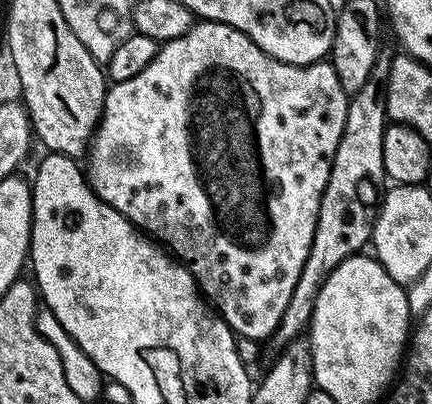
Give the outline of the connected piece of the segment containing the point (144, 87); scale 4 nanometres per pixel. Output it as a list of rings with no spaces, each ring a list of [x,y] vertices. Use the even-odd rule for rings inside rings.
[[[202,19],[184,35],[165,42],[159,48],[156,59],[152,59],[152,63],[148,63],[148,67],[144,67],[140,75],[115,81],[107,88],[102,120],[98,123],[88,150],[88,180],[91,189],[100,190],[102,200],[120,211],[120,215],[127,217],[137,229],[165,246],[185,265],[187,271],[194,276],[202,296],[239,338],[262,341],[266,337],[267,340],[273,338],[284,315],[284,307],[288,307],[288,299],[292,299],[292,291],[300,279],[300,271],[304,271],[304,263],[316,235],[320,199],[328,183],[332,159],[336,155],[347,115],[348,94],[329,60],[323,59],[311,65],[289,65],[260,51],[260,47],[256,47],[256,43],[248,39],[248,35],[236,31],[236,27]]]

